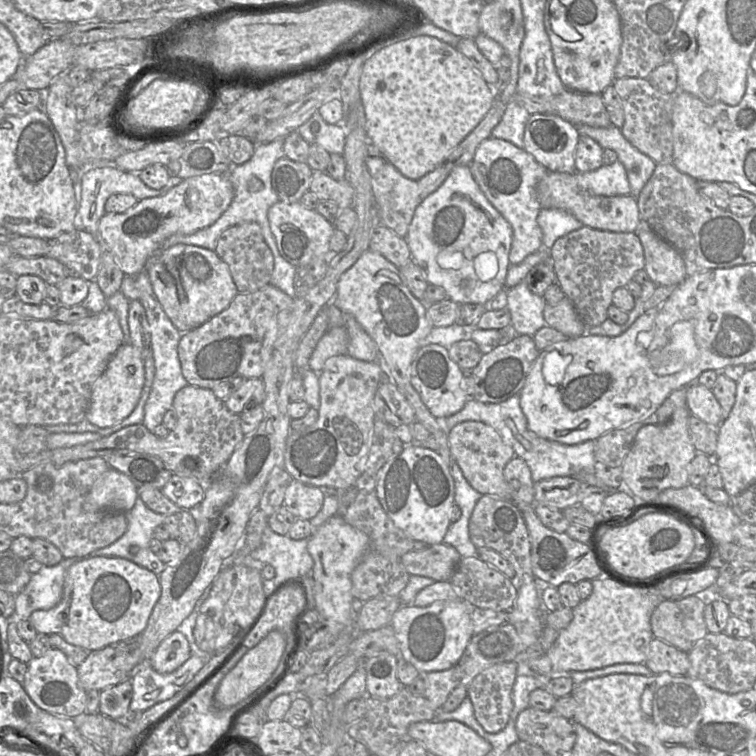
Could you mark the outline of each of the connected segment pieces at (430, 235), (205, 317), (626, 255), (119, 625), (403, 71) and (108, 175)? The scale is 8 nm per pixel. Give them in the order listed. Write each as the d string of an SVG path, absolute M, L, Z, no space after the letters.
M468 165L454 168L443 184L418 205L405 240L412 260L423 269L428 283L443 287L449 300L458 304L488 305L500 291L506 290L513 230L483 194Z
M175 244L152 256L145 265L152 289L166 315L181 332L189 332L225 310L238 294L228 265L217 254L202 247Z
M582 226L557 239L550 249L557 283L587 327L608 319L613 293L625 287L638 270L644 269L644 250L635 232L611 232Z
M87 556L76 561L67 570L60 602L49 610L34 611L29 621L39 634L59 634L68 643L93 652L139 636L146 628L160 596L159 575L152 571L124 558Z
M428 35L400 40L375 52L363 65L360 78L360 95L366 116L366 133L369 141L405 177L417 180L433 171L478 126L494 102L494 89L477 73L473 65L456 48Z
M113 163L108 167L92 169L84 173L80 184L80 201L77 212L77 229L83 229L91 235L98 237L98 224L102 216L106 214L105 203L114 194L130 194L138 201L146 198L159 197L181 183L183 179L170 176L167 184L158 190L151 189L143 183L137 172L125 172L119 170Z

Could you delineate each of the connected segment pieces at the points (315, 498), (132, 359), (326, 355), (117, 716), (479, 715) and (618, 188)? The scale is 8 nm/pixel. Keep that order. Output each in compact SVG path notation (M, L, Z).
M293 480L285 491L283 506L297 520L310 521L321 510L324 497L321 488Z
M123 343L109 360L103 374L94 382L86 419L107 428L125 419L135 408L145 382L143 356L131 343Z
M345 327L329 328L318 341L309 360L308 368L315 373L320 373L327 359L346 354L348 341L348 333Z
M130 680L100 691L98 713L113 720L125 720L130 713L133 688Z
M515 661L498 663L483 670L467 686L475 717L487 732L497 733L506 727L513 710L512 690L517 675Z
M620 161L590 172L575 172L579 185L597 196L619 196L630 194L626 170Z

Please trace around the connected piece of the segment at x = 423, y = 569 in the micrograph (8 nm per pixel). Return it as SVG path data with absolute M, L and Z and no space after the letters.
M439 543L422 551L410 551L402 556L401 562L410 576L441 582L450 580L461 559L453 546Z

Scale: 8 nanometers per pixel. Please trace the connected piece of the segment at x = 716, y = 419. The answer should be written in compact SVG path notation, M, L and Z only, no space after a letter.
M697 382L686 387L686 406L690 413L710 426L722 422L722 408L712 390Z

